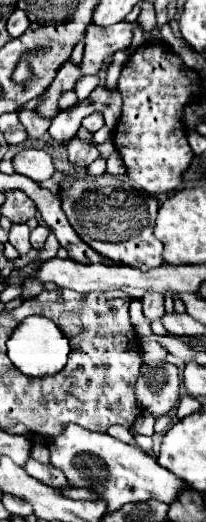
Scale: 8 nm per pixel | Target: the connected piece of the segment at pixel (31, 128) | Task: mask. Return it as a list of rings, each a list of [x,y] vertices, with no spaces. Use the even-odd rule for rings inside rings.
[[[20,110],[18,116],[20,116],[20,122],[26,126],[26,132],[30,138],[42,138],[52,124],[50,118],[40,116],[36,110]]]

